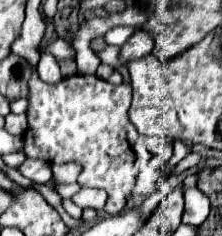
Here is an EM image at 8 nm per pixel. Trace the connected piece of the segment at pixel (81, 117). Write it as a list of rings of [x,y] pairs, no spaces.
[[[31,75],[27,101],[25,113],[29,127],[25,131],[25,153],[47,163],[79,163],[83,171],[77,183],[107,191],[103,211],[107,215],[119,215],[139,173],[133,153],[137,131],[127,119],[131,87],[127,83],[115,87],[95,75],[73,75],[49,85],[37,75]]]

